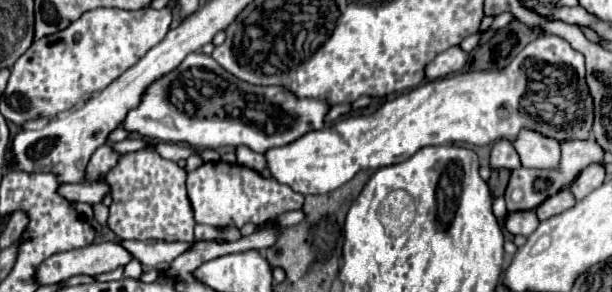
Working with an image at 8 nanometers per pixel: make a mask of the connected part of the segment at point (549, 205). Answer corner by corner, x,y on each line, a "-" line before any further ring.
563,188
563,190
559,190
557,194
549,196
535,212
537,212
539,220
547,220
547,218
551,218
551,216
555,216
555,214
561,214
561,212
569,210
571,206
575,206
575,202
577,202
577,200
575,200
573,192
571,192
569,188

